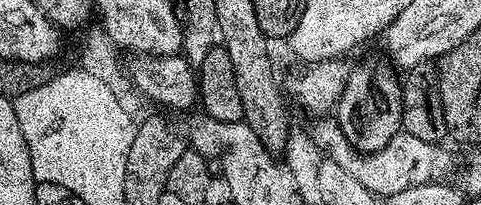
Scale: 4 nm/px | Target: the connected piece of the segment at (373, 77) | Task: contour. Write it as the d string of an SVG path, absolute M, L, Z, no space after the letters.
M364 65L360 73L354 71L349 74L345 89L335 105L334 117L342 127L342 135L346 135L346 139L359 153L382 151L382 147L386 147L386 143L390 143L390 139L401 132L403 94L401 78L396 78L388 69Z

